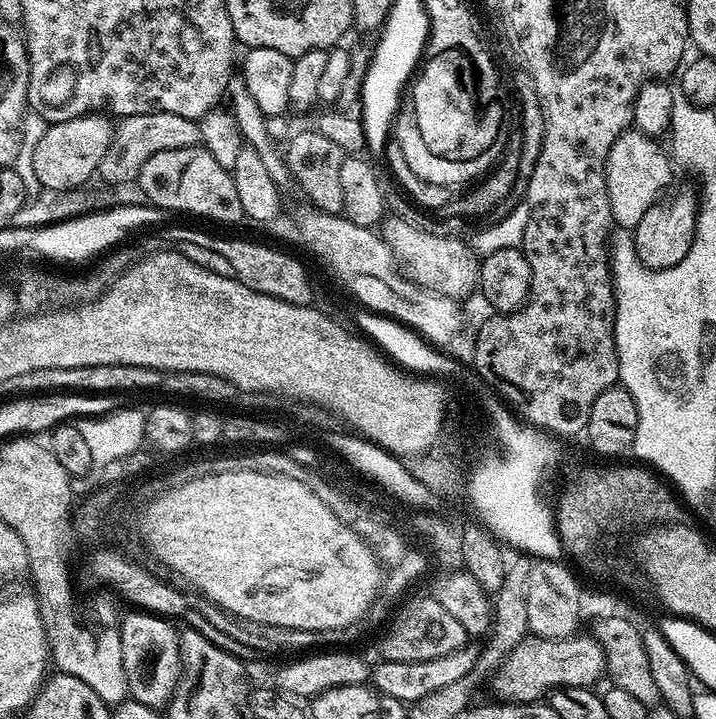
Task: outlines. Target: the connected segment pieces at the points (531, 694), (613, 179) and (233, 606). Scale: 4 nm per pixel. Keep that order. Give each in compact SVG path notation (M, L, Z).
M573 634L567 640L551 640L529 635L502 662L491 679L497 697L512 702L536 702L550 688L592 688L599 676L606 672L602 646L591 635Z
M626 130L610 146L610 154L604 163L606 194L610 198L612 223L617 229L634 230L642 222L646 210L661 199L664 187L672 180L673 161L669 153L660 149L659 139L647 136L639 130Z
M227 472L194 478L186 486L178 486L180 492L173 492L169 501L151 507L152 519L156 523L149 528L146 543L152 552L172 572L177 572L184 580L189 580L205 600L213 600L224 611L233 616L250 618L250 622L270 622L270 626L286 626L298 630L310 630L331 634L335 628L348 628L355 620L363 621L368 608L375 602L382 588L382 568L376 553L365 543L363 537L339 521L327 509L322 498L315 496L307 486L294 478L275 476L272 472Z

